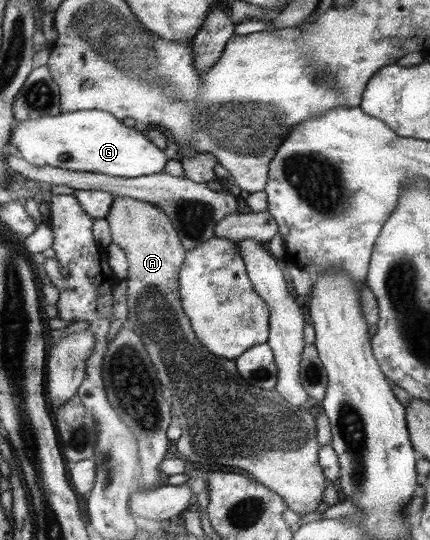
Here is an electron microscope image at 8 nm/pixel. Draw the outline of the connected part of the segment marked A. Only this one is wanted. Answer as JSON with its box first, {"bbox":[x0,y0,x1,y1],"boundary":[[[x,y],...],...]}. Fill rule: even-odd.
{"bbox":[104,195,329,516],"boundary":[[[117,195],[104,218],[108,221],[112,242],[123,249],[129,260],[129,273],[125,279],[128,283],[127,324],[142,339],[162,386],[173,394],[175,418],[182,429],[181,437],[175,443],[177,451],[195,465],[241,467],[259,483],[283,498],[295,513],[303,516],[317,512],[329,481],[318,462],[320,445],[316,438],[315,410],[309,412],[305,408],[289,404],[275,389],[265,390],[247,383],[236,370],[233,359],[217,357],[197,339],[180,300],[178,273],[185,263],[186,249],[169,216],[161,208],[145,201]]]}

